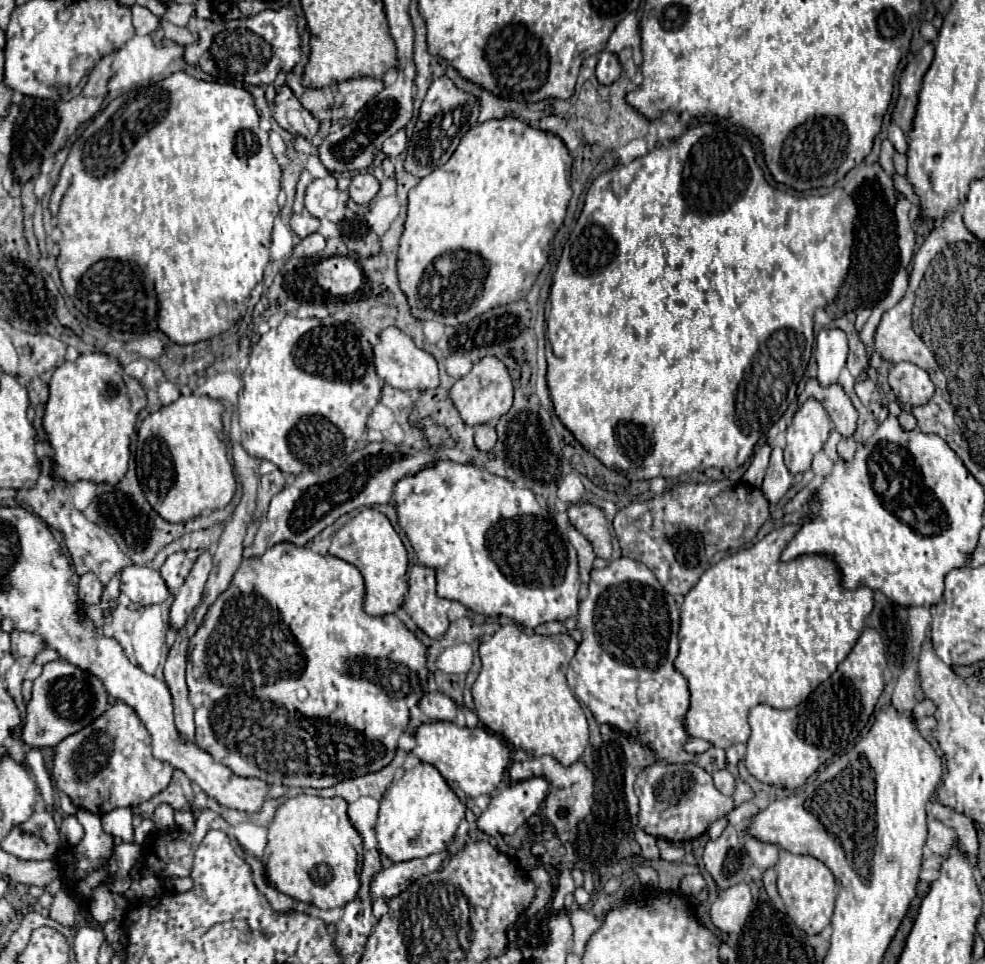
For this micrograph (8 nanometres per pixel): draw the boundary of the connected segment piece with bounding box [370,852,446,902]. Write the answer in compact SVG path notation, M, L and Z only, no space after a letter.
M440 852L440 854L426 856L426 858L398 862L398 864L392 864L390 868L382 868L380 872L376 872L372 876L372 882L370 882L372 902L376 902L380 898L390 900L390 898L398 896L400 892L404 892L410 882L418 880L424 874L436 872L442 866L444 856L446 856L446 852Z

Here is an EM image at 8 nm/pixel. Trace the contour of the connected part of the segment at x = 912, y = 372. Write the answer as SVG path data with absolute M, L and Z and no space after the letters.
M910 362L894 364L888 382L892 392L896 394L896 400L906 410L914 406L924 406L934 396L934 384L928 378L928 372Z

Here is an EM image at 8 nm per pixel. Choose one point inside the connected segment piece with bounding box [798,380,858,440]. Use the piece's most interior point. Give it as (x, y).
(836, 403)

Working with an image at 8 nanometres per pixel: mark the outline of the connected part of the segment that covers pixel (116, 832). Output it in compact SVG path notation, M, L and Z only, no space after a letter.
M116 808L114 812L102 816L102 828L124 842L132 842L132 816L134 812L130 808Z

